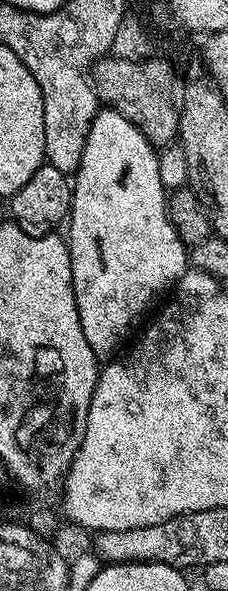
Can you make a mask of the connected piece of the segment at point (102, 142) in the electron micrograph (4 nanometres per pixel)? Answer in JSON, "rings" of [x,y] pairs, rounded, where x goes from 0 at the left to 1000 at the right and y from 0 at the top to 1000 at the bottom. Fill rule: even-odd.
{"rings":[[[443,184],[395,210],[377,250],[360,250],[351,286],[325,294],[316,360],[289,376],[289,408],[316,442],[342,541],[360,541],[377,582],[395,582],[430,609],[491,609],[531,597],[526,584],[566,577],[561,563],[610,548],[667,509],[715,491],[750,492],[833,450],[829,418],[781,399],[737,364],[741,330],[711,311],[711,298],[693,298],[697,269],[689,249],[518,188]]]}

